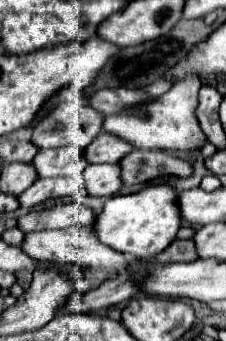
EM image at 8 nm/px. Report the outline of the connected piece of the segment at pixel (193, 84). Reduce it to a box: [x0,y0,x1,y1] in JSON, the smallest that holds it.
[105,74,205,152]

